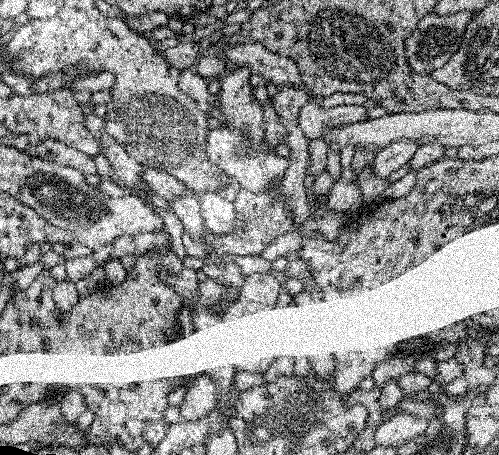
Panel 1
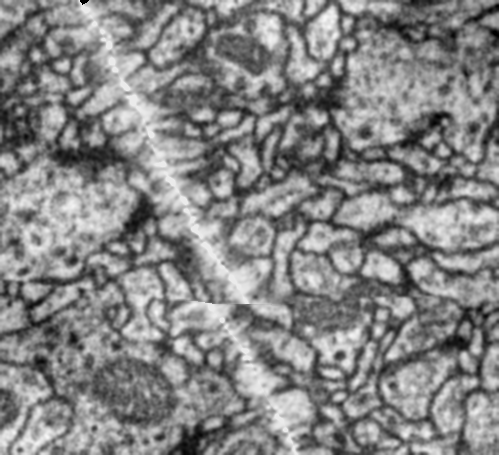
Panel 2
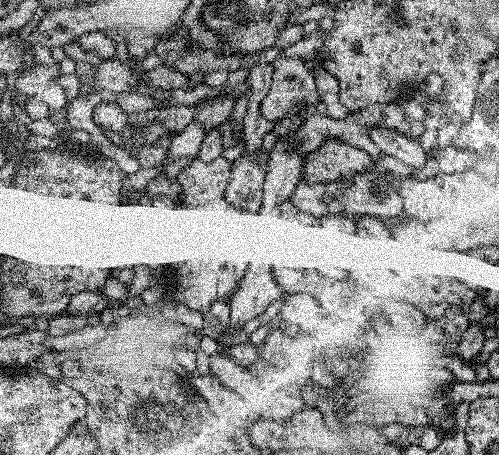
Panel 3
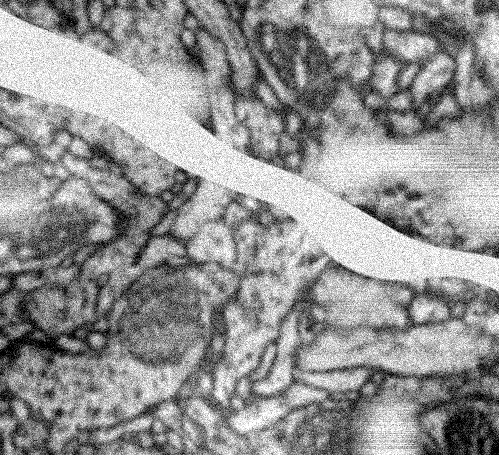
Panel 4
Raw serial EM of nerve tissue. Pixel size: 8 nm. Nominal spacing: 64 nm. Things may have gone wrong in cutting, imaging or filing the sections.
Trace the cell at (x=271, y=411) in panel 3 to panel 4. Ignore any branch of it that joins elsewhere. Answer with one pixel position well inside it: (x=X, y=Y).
(x=378, y=188)

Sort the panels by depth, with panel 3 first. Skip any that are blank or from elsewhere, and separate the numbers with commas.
3, 2, 1, 4

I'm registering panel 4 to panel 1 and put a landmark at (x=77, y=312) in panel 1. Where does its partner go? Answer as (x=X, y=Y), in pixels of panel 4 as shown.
(x=72, y=125)

